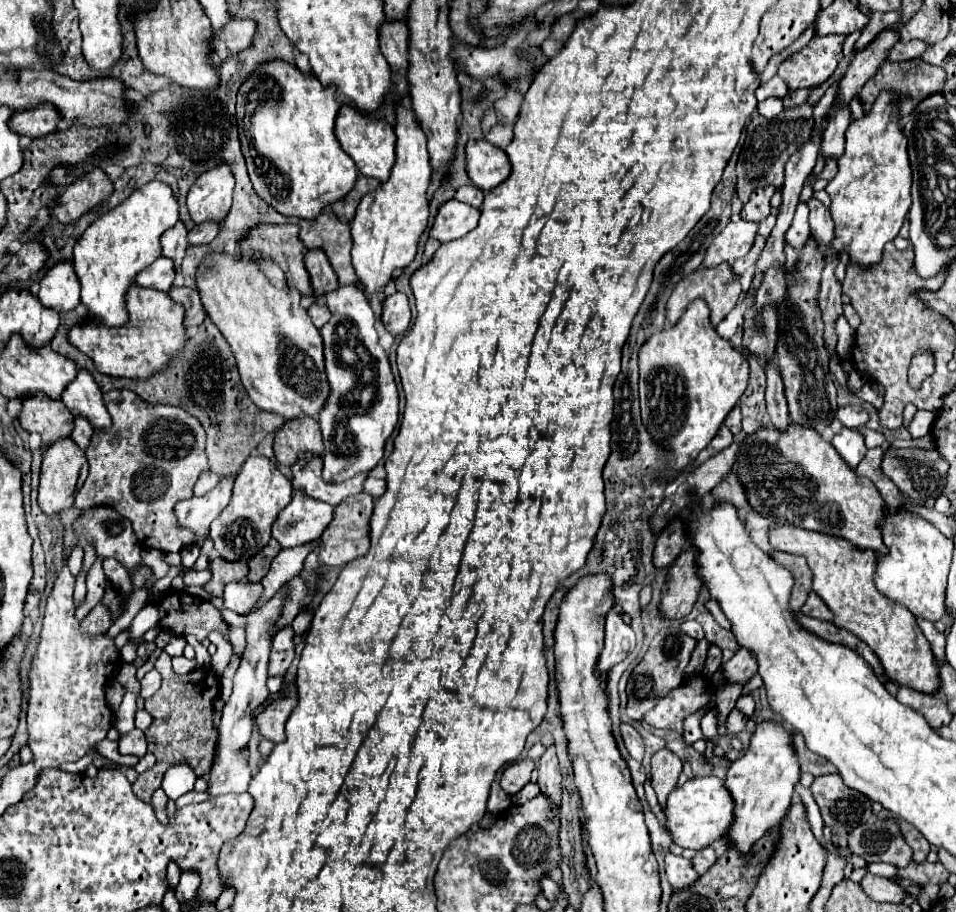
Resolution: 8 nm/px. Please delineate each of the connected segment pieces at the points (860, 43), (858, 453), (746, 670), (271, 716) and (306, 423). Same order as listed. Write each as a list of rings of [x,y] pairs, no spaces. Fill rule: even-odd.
[[[891,11],[891,13],[873,13],[871,19],[869,19],[869,23],[867,23],[867,27],[863,29],[861,37],[857,39],[855,49],[857,49],[857,51],[865,49],[867,43],[871,43],[879,31],[883,31],[883,29],[889,27],[889,25],[893,25],[899,17],[901,17],[901,11]]]
[[[841,429],[833,439],[831,439],[831,445],[839,451],[839,455],[847,461],[847,465],[851,469],[855,469],[861,459],[865,457],[867,453],[867,447],[865,447],[865,441],[863,441],[863,435],[855,429]]]
[[[741,647],[735,657],[731,661],[727,661],[723,665],[723,673],[725,673],[725,679],[729,683],[737,681],[737,683],[747,683],[755,673],[757,673],[757,661],[755,661],[755,655]]]
[[[283,697],[277,699],[273,705],[265,707],[261,713],[257,713],[257,727],[259,733],[265,739],[271,739],[273,743],[285,741],[285,723],[291,715],[291,711],[297,705],[297,697]]]
[[[313,417],[287,421],[275,437],[275,459],[281,465],[291,467],[301,453],[319,455],[323,451],[319,423]]]

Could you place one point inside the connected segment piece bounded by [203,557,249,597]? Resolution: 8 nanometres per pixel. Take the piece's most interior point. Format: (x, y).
(224, 572)

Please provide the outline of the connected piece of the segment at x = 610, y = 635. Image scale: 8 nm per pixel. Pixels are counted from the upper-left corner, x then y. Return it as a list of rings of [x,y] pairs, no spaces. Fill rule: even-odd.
[[[613,607],[605,617],[607,639],[605,639],[605,649],[597,663],[597,669],[601,673],[607,673],[613,665],[623,661],[635,649],[635,633],[633,633],[631,625],[627,625],[623,621],[621,613],[615,609],[617,607]]]

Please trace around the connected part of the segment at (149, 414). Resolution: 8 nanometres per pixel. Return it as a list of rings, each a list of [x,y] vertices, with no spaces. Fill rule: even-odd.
[[[113,389],[103,399],[113,425],[105,433],[95,433],[85,451],[89,475],[75,495],[75,507],[109,505],[131,521],[143,547],[181,551],[195,541],[195,535],[177,525],[173,507],[177,501],[193,497],[193,485],[199,475],[209,471],[205,429],[183,407],[153,405],[129,389]]]

